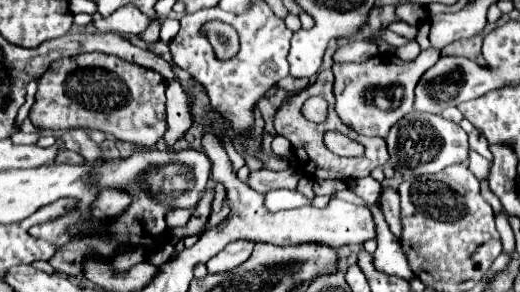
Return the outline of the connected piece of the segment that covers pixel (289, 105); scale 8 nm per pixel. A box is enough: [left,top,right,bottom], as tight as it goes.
[275,70,389,180]

